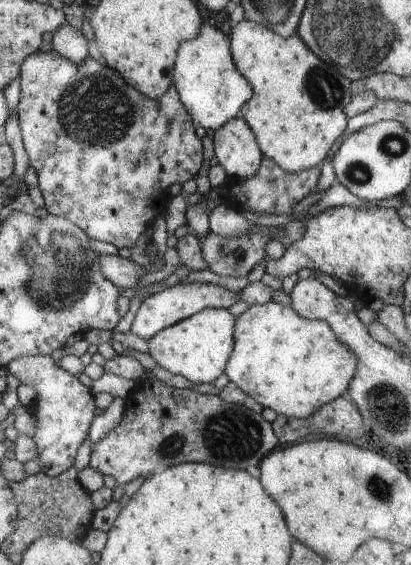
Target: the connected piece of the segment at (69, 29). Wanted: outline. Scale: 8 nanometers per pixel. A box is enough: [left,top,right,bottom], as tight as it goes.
[52,24,89,62]

